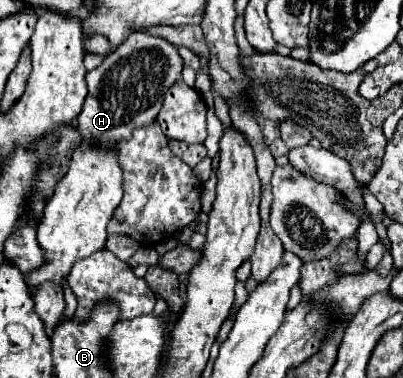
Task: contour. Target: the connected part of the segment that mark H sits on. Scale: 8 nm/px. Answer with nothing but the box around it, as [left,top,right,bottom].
[26,33,184,293]

